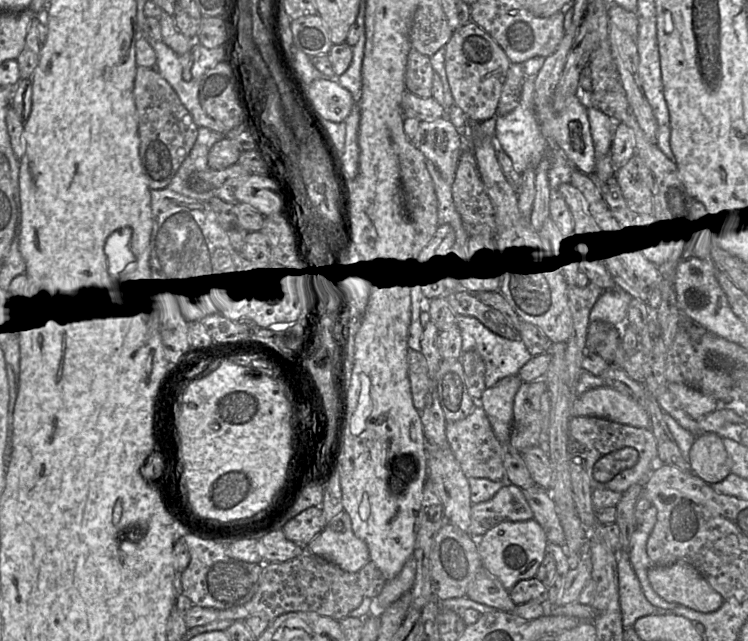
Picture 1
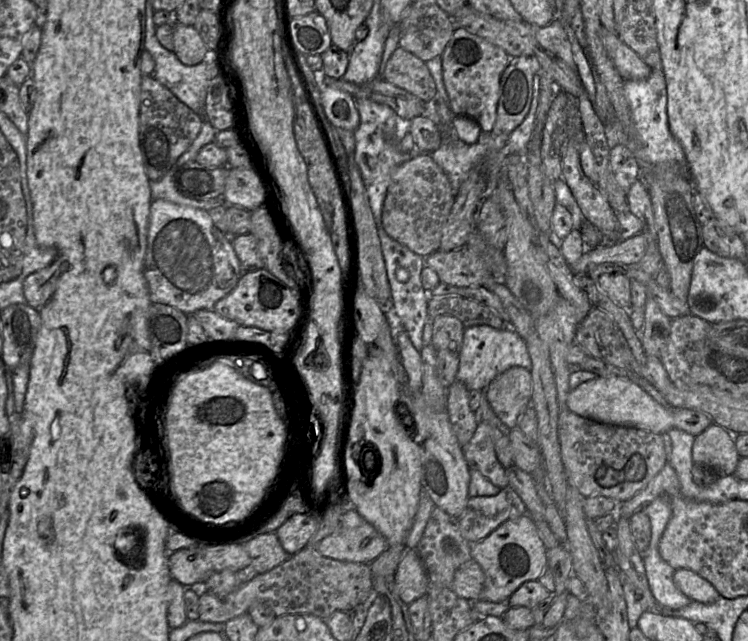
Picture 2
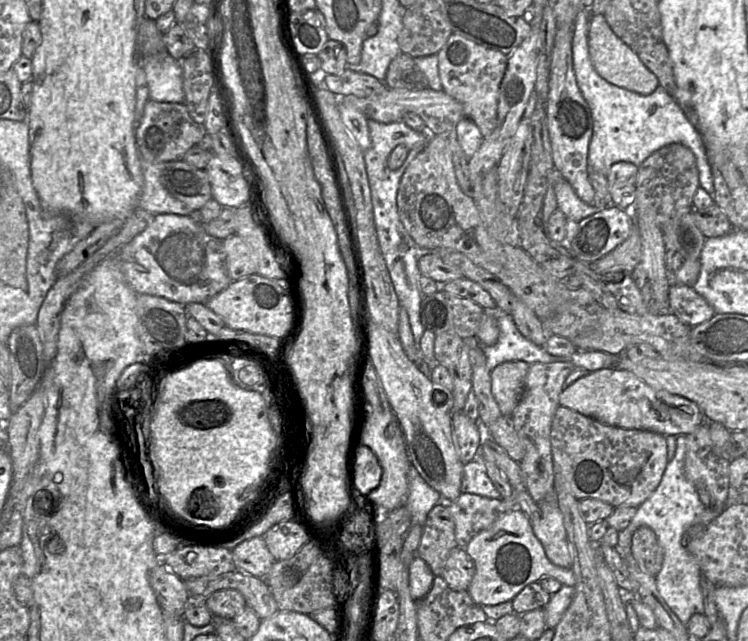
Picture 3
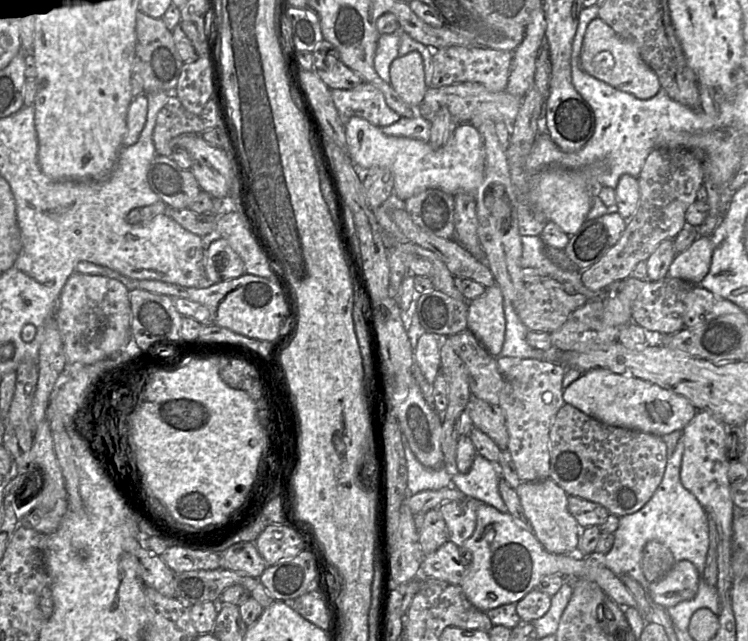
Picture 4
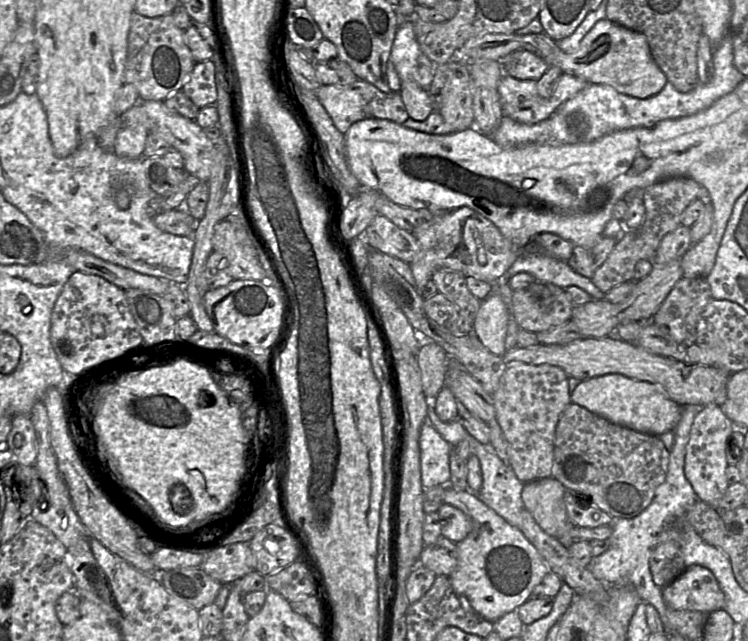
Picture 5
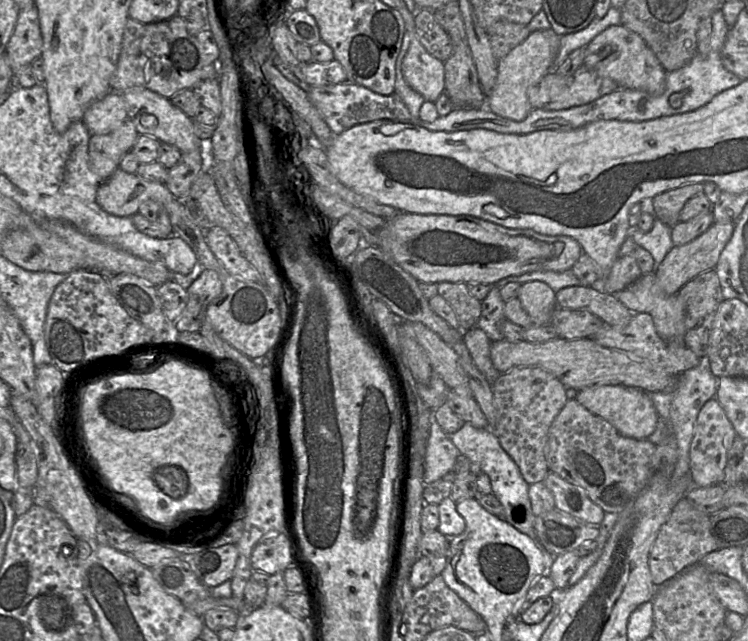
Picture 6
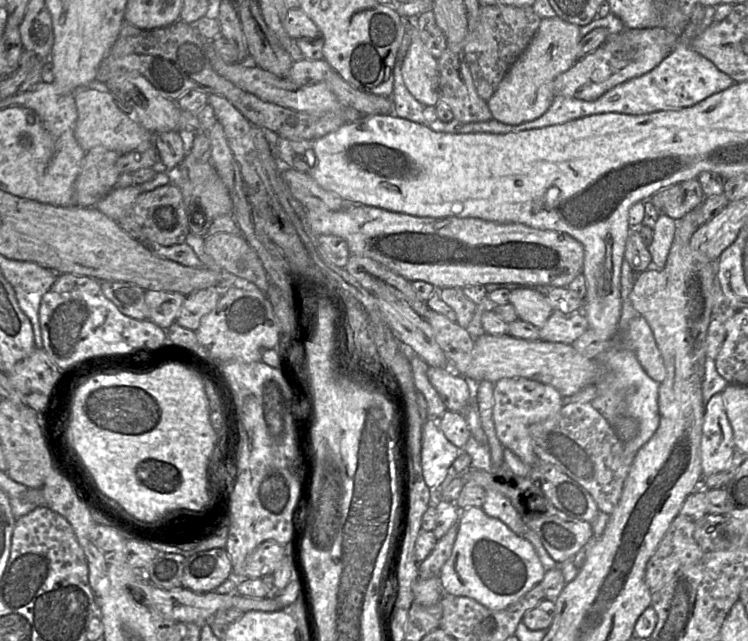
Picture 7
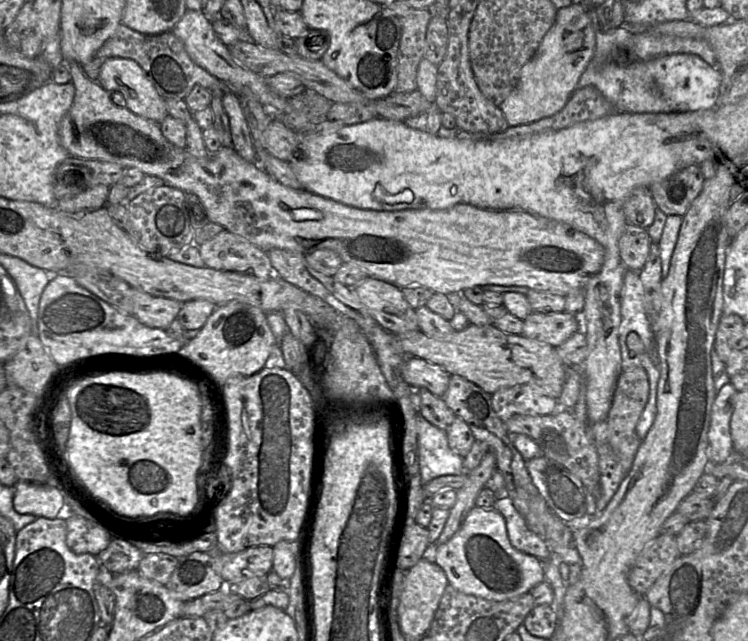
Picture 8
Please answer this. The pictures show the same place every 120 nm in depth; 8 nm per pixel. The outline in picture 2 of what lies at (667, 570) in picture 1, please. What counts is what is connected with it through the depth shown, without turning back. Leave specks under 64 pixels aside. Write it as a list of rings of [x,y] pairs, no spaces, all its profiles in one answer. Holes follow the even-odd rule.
[[[677,569],[673,580],[691,601],[707,604],[716,601],[720,596],[709,581],[690,569]]]

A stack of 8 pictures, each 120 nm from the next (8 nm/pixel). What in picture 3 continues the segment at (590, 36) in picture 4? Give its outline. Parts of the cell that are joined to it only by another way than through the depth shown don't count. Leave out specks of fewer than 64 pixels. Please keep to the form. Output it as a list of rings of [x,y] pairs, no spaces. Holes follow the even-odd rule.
[[[592,14],[588,29],[588,50],[597,73],[609,83],[641,95],[652,94],[660,85],[638,55],[625,44],[611,29],[601,14]]]

